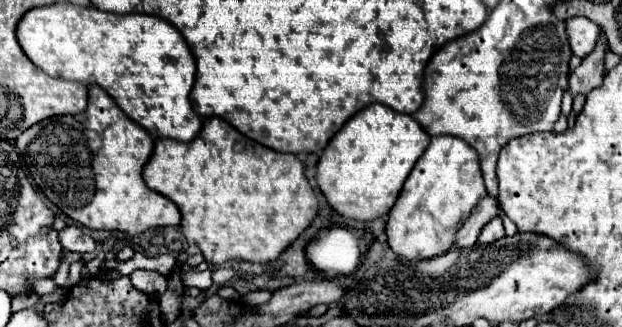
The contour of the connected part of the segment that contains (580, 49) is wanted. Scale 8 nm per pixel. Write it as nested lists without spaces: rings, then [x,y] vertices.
[[[575,16],[569,20],[569,42],[575,56],[585,58],[595,48],[599,36],[601,28],[593,20],[585,16]]]

